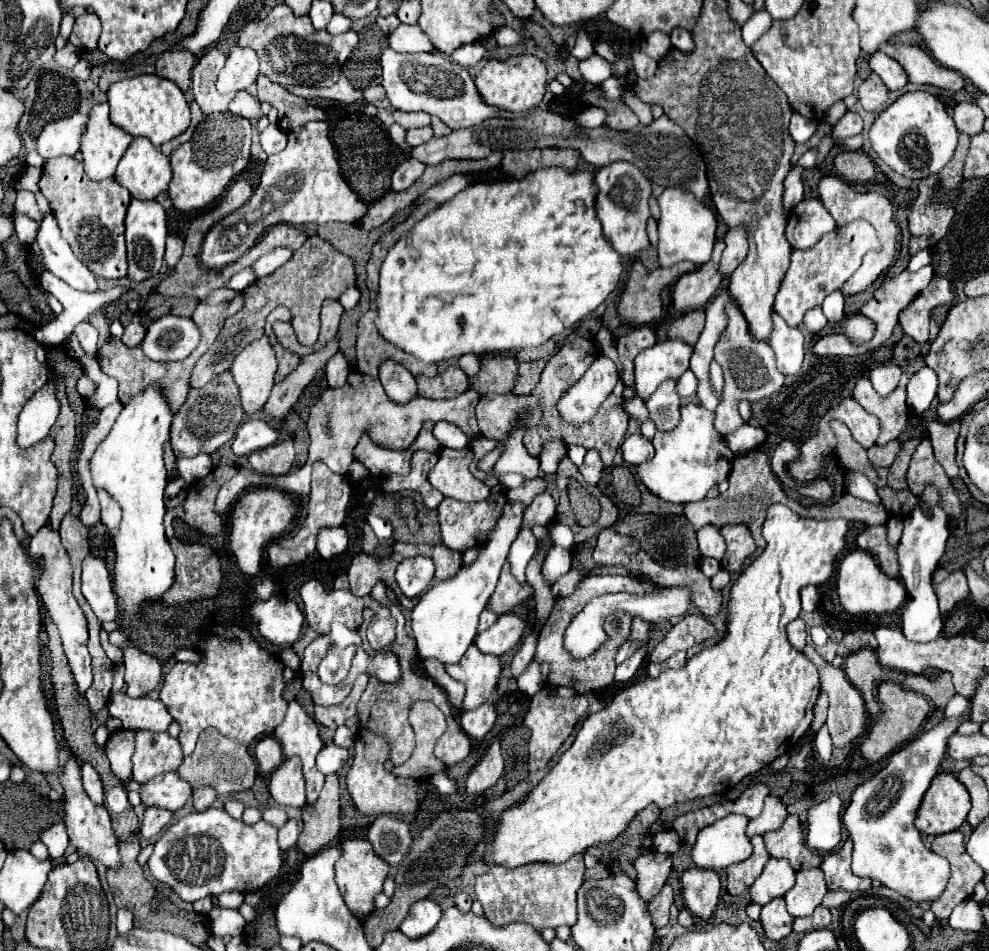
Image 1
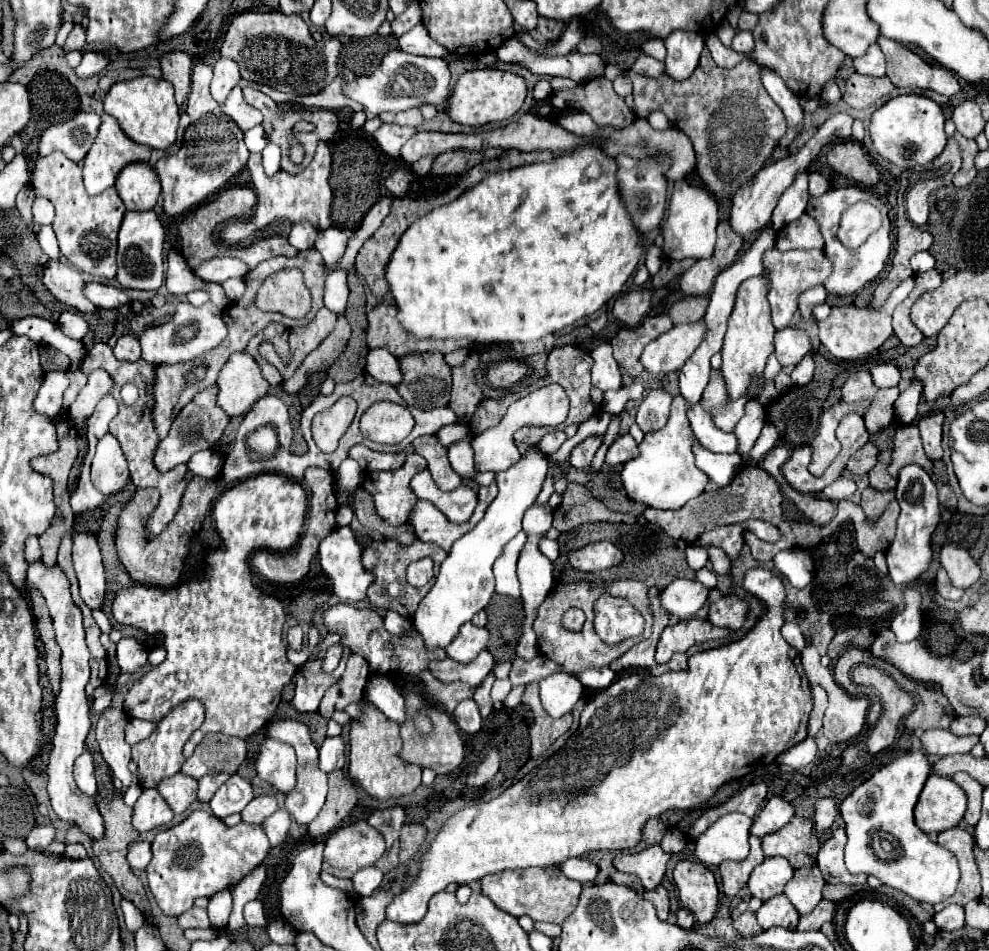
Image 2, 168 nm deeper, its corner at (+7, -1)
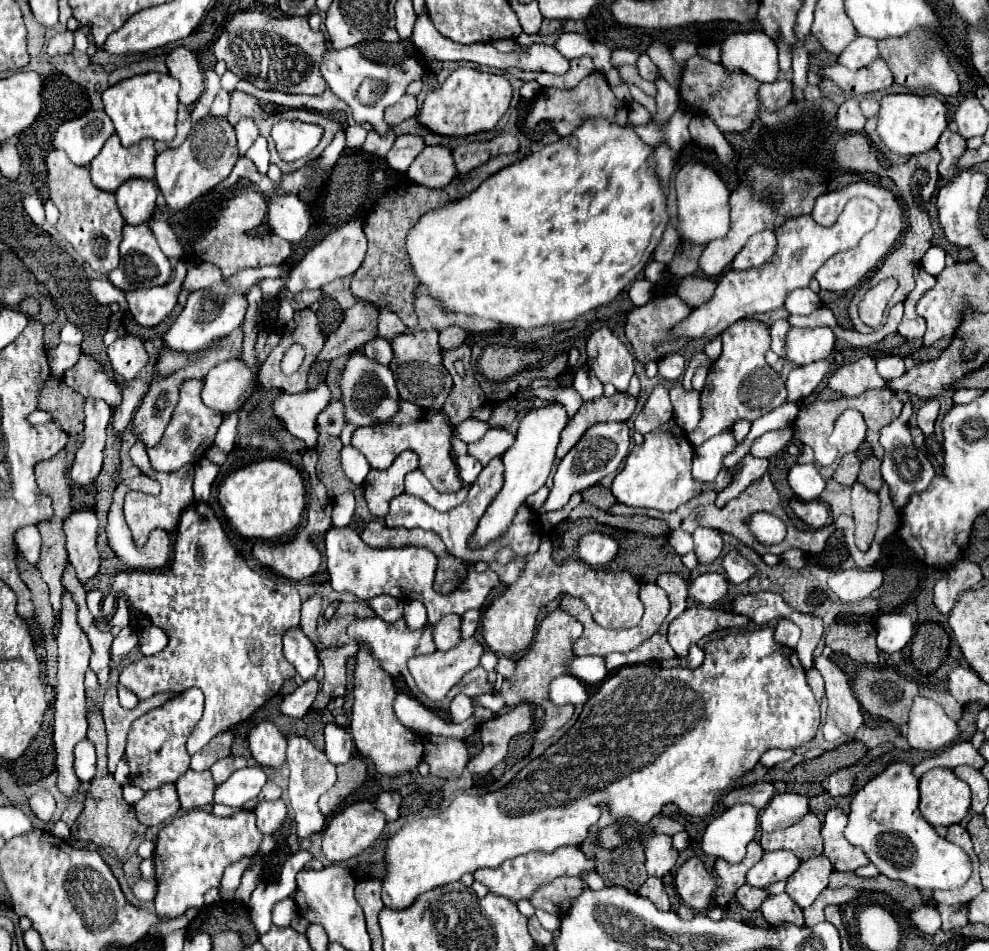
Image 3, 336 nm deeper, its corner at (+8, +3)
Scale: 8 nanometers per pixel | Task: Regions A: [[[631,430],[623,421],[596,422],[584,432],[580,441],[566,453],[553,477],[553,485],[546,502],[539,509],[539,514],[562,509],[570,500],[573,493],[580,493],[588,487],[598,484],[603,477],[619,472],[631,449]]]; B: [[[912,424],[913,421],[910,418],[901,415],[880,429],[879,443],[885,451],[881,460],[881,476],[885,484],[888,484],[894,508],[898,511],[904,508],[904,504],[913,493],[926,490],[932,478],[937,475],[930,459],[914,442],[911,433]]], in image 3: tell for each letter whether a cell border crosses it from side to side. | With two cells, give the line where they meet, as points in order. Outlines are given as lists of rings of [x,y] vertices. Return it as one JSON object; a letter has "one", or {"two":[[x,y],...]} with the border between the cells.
{"A":"one","B":"one"}

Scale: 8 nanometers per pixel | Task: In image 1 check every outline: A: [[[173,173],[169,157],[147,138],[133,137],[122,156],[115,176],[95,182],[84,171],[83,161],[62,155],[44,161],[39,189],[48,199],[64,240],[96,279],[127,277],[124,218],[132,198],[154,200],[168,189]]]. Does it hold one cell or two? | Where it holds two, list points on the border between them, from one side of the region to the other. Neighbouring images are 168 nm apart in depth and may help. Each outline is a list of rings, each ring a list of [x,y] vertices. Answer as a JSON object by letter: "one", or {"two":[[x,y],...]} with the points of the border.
{"A":{"two":[[113,178],[123,185],[132,197]]}}

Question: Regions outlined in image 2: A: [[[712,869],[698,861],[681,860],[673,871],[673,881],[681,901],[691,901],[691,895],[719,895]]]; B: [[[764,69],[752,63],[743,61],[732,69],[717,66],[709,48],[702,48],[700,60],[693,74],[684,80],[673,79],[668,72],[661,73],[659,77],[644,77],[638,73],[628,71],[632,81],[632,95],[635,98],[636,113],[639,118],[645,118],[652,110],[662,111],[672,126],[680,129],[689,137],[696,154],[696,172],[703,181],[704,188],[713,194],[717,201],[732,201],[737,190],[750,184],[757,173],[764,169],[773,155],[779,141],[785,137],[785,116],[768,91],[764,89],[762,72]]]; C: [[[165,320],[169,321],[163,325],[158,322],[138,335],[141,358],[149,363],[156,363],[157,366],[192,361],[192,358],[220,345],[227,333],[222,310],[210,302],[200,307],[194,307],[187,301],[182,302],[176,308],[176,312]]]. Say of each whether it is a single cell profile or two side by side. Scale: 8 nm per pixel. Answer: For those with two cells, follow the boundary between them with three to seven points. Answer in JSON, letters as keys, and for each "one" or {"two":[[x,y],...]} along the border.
{"A":"one","B":"one","C":"one"}

